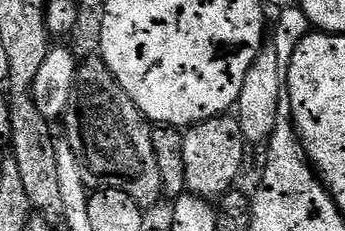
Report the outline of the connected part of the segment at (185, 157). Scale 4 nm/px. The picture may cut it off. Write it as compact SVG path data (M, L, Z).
M231 114L219 115L196 123L183 132L182 161L186 164L186 188L204 200L216 201L233 190L236 178L244 167L246 144L242 129Z

